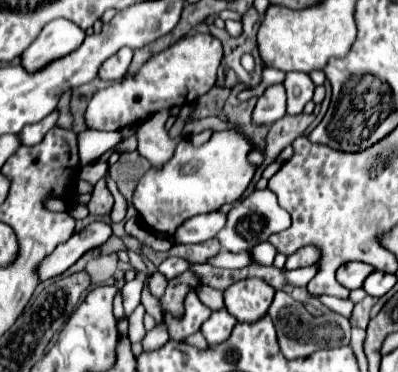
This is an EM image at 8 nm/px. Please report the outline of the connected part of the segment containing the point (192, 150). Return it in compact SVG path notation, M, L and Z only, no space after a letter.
M240 130L214 132L202 146L192 146L188 138L182 138L174 150L174 156L164 166L152 166L138 180L132 206L152 232L174 236L178 226L182 226L188 218L216 212L226 202L236 202L242 198L256 172L254 164L248 160L252 150L252 138Z

